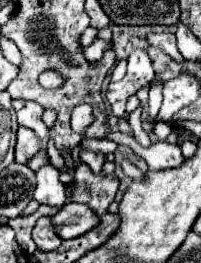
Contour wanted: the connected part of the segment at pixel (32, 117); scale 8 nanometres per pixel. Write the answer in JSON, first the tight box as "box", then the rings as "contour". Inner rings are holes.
{"box":[18,102,48,150],"contour":[[[26,102],[26,106],[22,110],[18,110],[18,124],[32,128],[40,138],[42,138],[42,146],[46,150],[46,140],[48,140],[48,128],[42,122],[42,106],[36,102]]]}

